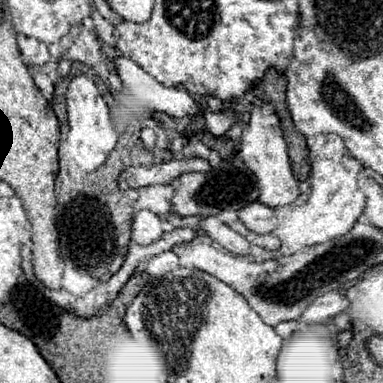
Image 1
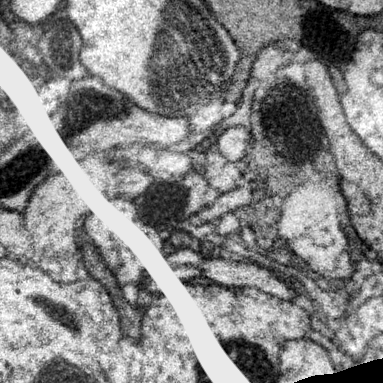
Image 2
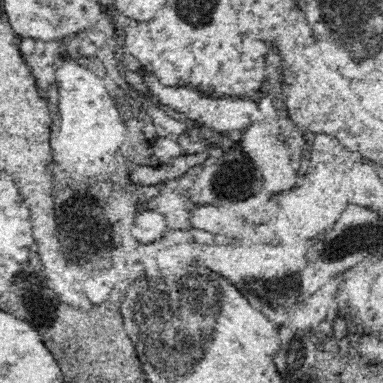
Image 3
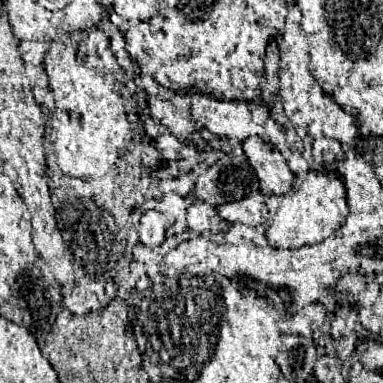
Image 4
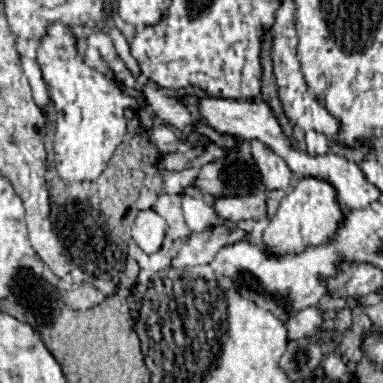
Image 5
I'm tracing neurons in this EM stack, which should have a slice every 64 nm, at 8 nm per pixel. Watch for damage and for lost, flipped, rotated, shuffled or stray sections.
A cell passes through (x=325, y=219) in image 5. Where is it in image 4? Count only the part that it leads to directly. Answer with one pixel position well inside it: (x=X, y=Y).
(x=318, y=207)

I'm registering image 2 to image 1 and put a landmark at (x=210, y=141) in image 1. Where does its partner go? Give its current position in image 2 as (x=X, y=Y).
(x=190, y=241)

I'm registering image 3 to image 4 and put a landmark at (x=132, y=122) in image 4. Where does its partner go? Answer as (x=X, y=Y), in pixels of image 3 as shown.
(x=130, y=125)

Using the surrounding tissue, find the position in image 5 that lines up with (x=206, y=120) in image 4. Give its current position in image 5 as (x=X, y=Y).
(x=207, y=118)

